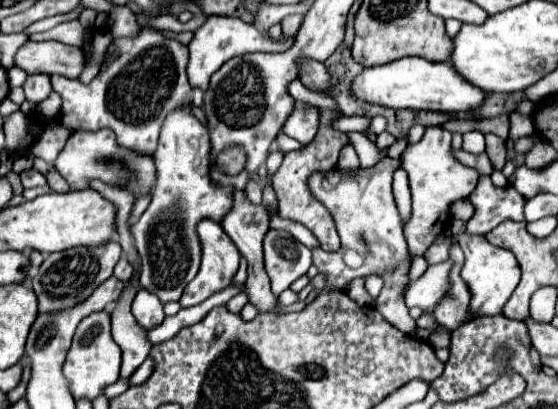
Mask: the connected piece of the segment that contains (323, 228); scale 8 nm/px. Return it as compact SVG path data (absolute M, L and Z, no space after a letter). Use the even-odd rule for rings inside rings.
M319 108L319 118L321 118L319 120L319 132L313 138L313 142L307 144L301 150L293 150L293 152L285 154L283 164L279 166L279 170L273 176L273 188L275 188L275 194L279 198L279 216L285 218L285 220L299 222L299 224L307 226L319 238L321 248L327 250L327 252L335 252L335 250L341 248L339 234L337 234L337 228L335 228L335 222L331 218L329 210L323 204L319 204L319 200L315 200L315 196L311 196L311 190L309 190L307 182L309 182L309 176L313 172L327 174L327 172L335 170L341 148L349 144L349 136L345 132L333 128L333 120L337 120L339 116L341 114L337 114L337 112Z

